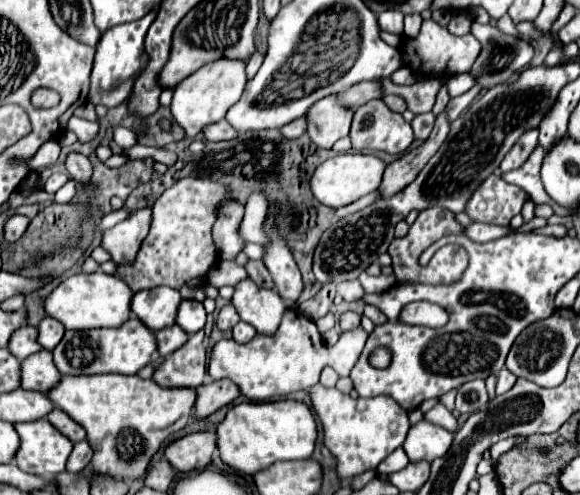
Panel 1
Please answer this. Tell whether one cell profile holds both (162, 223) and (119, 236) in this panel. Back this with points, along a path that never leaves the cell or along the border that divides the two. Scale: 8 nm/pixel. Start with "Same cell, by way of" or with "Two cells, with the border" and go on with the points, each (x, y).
Two cells, with the border (117, 264), (132, 262), (136, 258), (137, 252), (140, 250), (142, 241), (144, 241), (144, 239), (148, 236), (150, 227), (152, 225), (153, 206)

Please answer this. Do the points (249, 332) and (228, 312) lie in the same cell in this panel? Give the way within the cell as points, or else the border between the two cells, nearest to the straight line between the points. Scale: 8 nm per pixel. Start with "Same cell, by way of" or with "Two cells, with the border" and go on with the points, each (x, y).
Two cells, with the border (231, 332), (233, 328), (237, 324), (239, 324), (241, 320)

